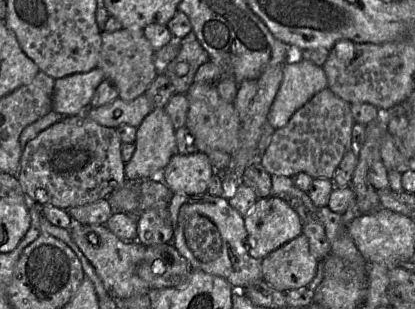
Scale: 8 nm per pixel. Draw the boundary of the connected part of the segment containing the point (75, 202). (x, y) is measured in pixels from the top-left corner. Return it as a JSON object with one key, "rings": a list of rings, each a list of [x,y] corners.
{"rings":[[[66,116],[30,140],[22,152],[18,181],[28,200],[62,210],[107,199],[125,181],[125,162],[116,130],[83,116]]]}

